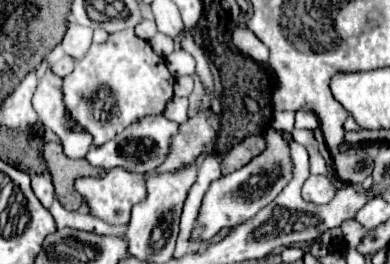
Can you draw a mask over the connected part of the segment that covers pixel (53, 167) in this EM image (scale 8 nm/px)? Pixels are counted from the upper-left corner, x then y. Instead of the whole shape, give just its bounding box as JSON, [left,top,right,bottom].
[42,142,106,210]

